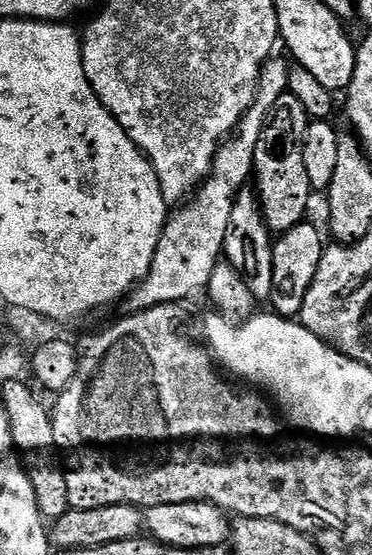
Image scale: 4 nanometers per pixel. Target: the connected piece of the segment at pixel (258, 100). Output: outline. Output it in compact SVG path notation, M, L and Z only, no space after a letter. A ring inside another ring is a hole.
M277 59L266 62L262 69L262 78L258 80L258 94L242 117L236 136L229 142L230 149L229 145L219 149L214 156L214 166L210 168L210 175L202 182L198 192L181 208L169 214L148 275L135 285L125 298L124 305L127 305L130 313L139 313L157 305L182 303L185 302L185 297L190 297L193 293L201 294L205 290L208 279L212 279L212 271L223 256L224 235L228 235L228 218L232 216L232 203L239 191L249 182L246 180L251 180L254 171L254 148L262 125L276 99L280 99L280 95L287 92L289 73L287 63Z

